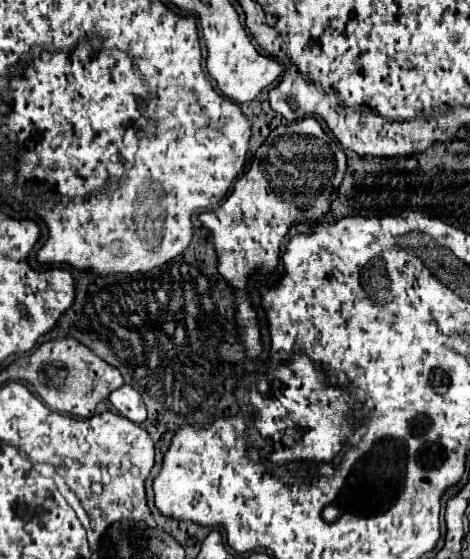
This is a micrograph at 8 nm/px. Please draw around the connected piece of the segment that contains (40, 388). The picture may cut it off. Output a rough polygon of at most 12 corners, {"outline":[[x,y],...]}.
{"outline":[[75,338],[11,364],[49,408],[93,416],[119,370]]}

